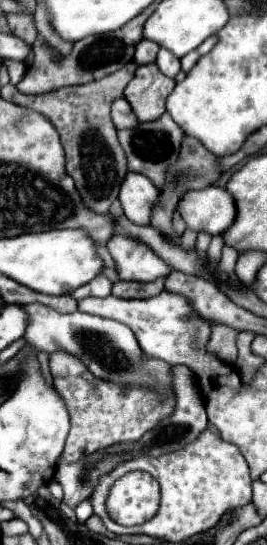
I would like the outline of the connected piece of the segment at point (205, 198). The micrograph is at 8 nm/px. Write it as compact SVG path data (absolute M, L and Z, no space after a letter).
M211 185L199 191L187 191L177 203L177 213L183 217L187 229L219 235L233 223L235 203L225 189Z

